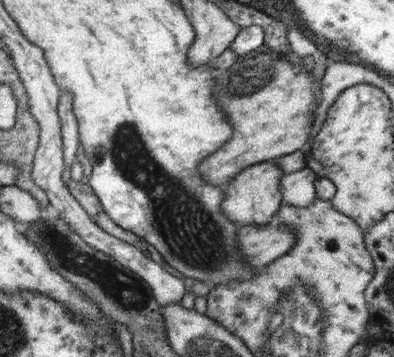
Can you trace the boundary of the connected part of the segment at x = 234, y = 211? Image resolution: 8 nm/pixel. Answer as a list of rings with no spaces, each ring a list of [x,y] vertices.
[[[258,162],[253,167],[246,167],[241,173],[225,187],[225,214],[229,214],[229,220],[240,225],[264,225],[274,221],[281,201],[280,180],[284,175],[282,170],[274,162]]]

